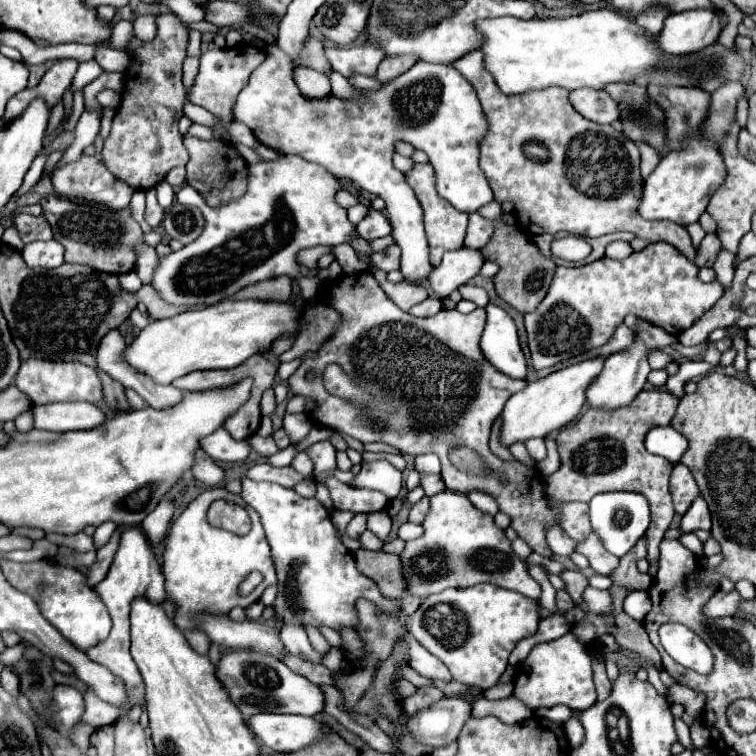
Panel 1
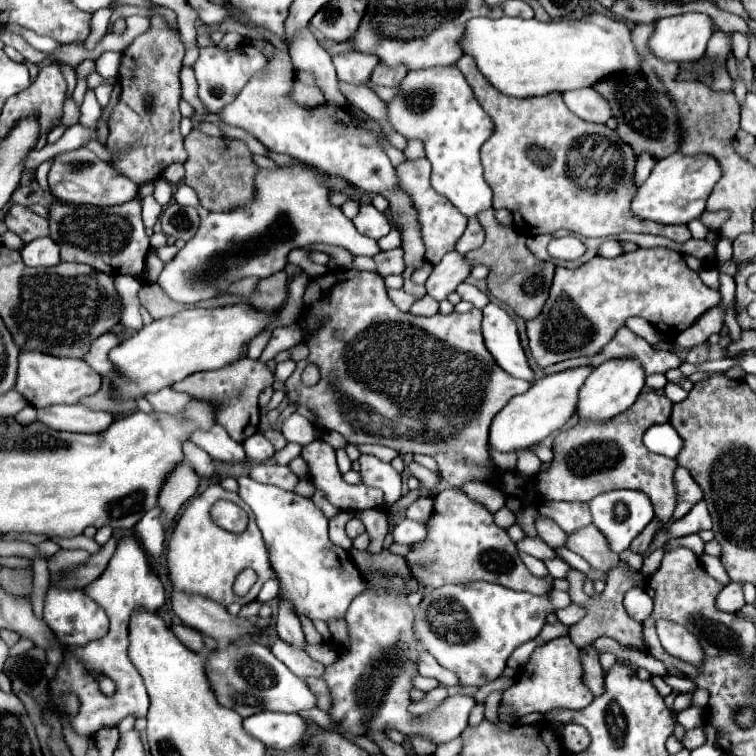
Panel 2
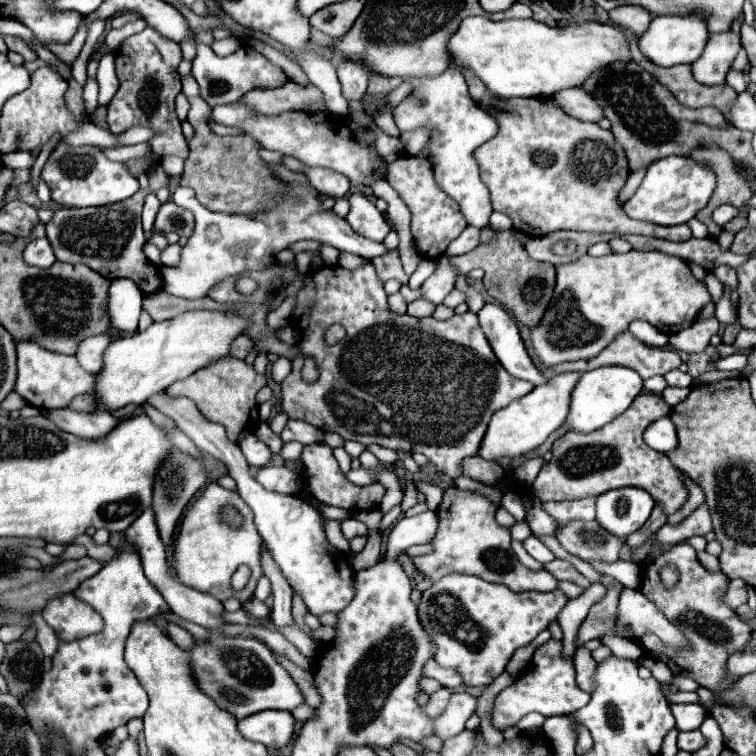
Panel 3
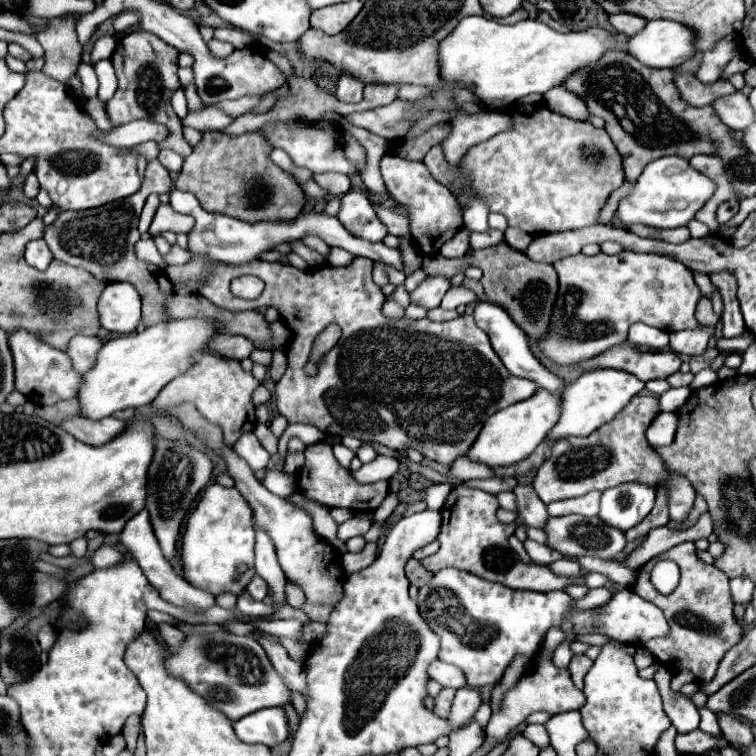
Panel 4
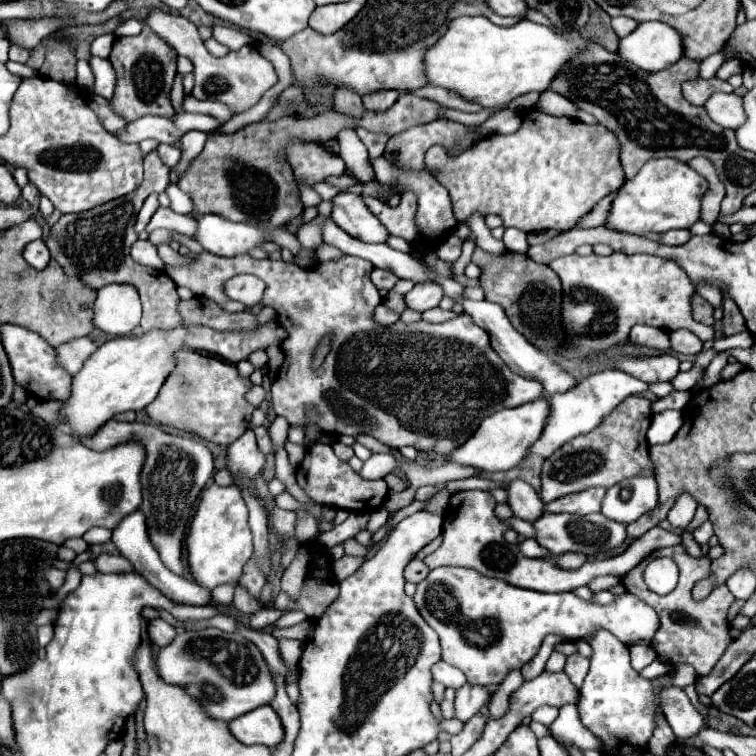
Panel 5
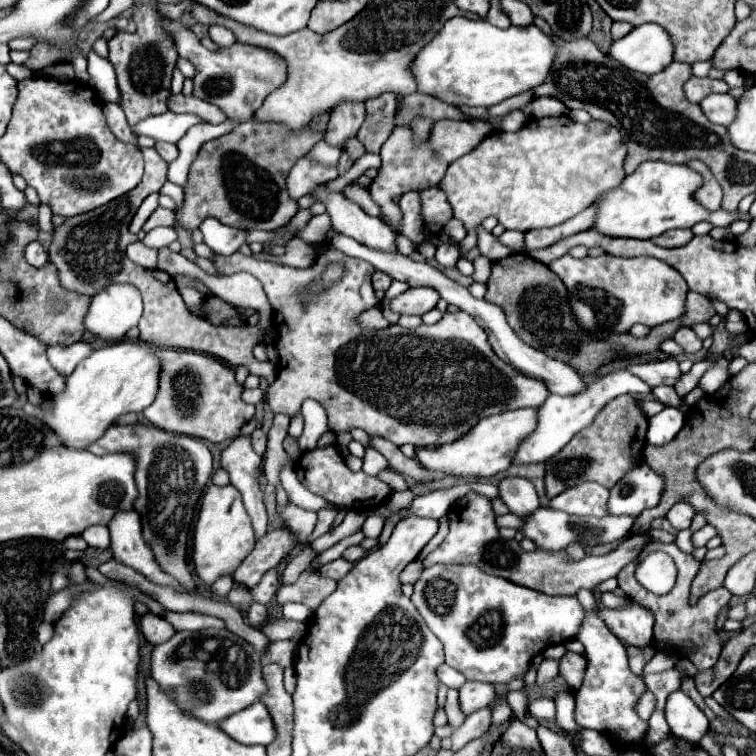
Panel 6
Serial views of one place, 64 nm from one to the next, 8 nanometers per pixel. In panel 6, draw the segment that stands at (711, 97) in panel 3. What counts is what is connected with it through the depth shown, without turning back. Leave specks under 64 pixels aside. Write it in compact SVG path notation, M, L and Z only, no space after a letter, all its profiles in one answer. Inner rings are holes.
M692 76L686 84L684 84L684 92L686 98L694 104L698 104L704 96L712 94L712 92L728 92L730 88L724 84L724 80L712 80L712 78L696 78Z

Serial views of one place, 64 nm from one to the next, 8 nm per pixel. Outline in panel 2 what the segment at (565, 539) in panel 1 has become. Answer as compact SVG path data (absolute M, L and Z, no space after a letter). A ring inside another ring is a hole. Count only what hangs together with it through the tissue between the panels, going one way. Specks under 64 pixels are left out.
M542 514L536 518L536 532L538 532L538 536L540 536L550 548L564 546L564 542L566 542L566 540L564 540L564 538L566 538L566 532L560 530L556 522L552 522L550 518L546 518L546 516L542 516Z

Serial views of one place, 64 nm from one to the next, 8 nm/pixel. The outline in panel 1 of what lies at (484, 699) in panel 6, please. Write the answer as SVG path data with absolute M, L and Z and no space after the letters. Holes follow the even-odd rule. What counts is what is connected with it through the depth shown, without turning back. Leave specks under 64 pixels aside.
M444 697L440 702L432 704L430 708L420 710L414 718L410 718L408 730L416 734L418 742L424 742L428 746L440 748L440 746L446 746L446 744L450 744L450 742L454 742L458 738L462 726L470 718L470 710L472 710L472 704L468 700L462 697Z

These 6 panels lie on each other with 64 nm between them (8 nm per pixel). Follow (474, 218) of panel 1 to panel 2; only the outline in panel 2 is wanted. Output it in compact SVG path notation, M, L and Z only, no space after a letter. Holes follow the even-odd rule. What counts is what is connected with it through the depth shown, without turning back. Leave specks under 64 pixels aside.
M470 220L468 222L468 228L464 230L464 234L462 234L462 238L456 242L456 252L460 252L460 254L468 254L470 250L476 250L476 248L480 248L484 244L484 230L482 230L482 226L480 226L480 222L478 220Z

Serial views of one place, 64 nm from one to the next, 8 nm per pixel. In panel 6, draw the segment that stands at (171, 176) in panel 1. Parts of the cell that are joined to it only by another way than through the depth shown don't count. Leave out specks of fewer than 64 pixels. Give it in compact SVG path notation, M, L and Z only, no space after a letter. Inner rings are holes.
M156 142L154 144L156 152L166 160L166 162L172 162L176 156L178 156L178 148L176 144L164 144L164 142Z

